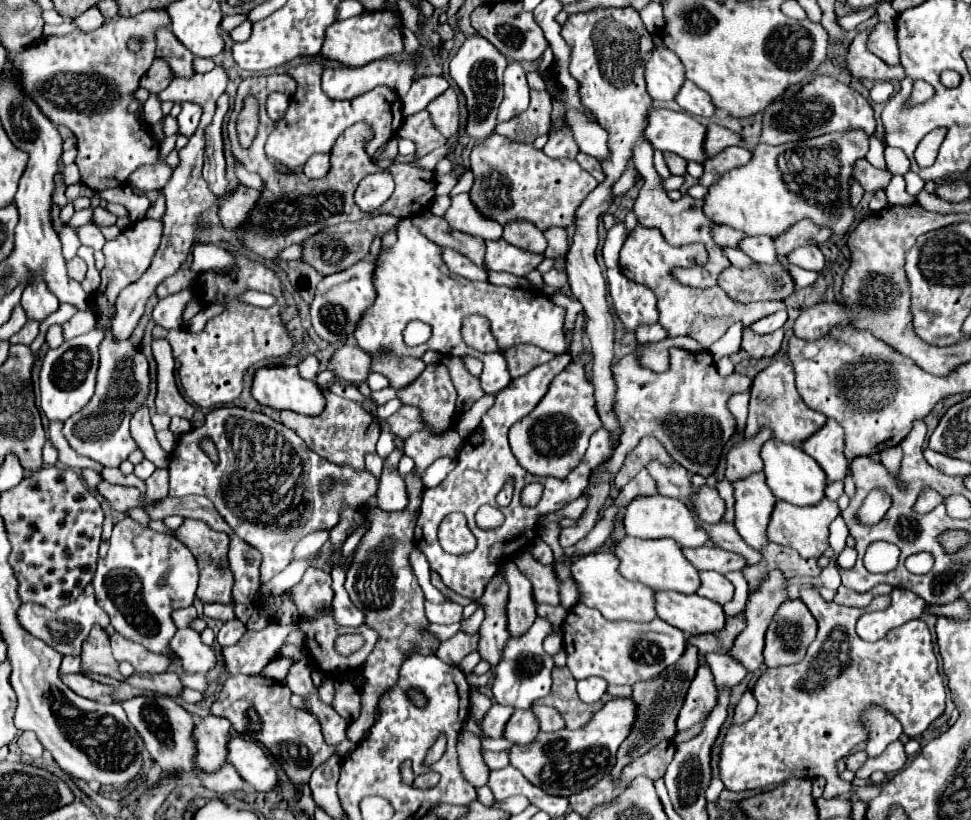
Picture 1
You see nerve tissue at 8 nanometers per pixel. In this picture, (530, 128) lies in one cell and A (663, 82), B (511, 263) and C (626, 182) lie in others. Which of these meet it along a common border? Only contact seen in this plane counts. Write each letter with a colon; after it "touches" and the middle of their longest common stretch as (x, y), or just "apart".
A: apart
B: apart
C: apart

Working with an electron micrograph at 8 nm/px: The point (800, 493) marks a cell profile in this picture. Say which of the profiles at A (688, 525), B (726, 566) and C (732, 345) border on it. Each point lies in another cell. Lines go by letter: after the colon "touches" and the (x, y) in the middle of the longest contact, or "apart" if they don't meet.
A: apart
B: apart
C: apart

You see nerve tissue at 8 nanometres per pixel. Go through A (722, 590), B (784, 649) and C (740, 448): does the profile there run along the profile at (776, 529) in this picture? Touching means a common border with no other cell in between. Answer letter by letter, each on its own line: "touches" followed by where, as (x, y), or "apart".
A: apart
B: apart
C: apart

